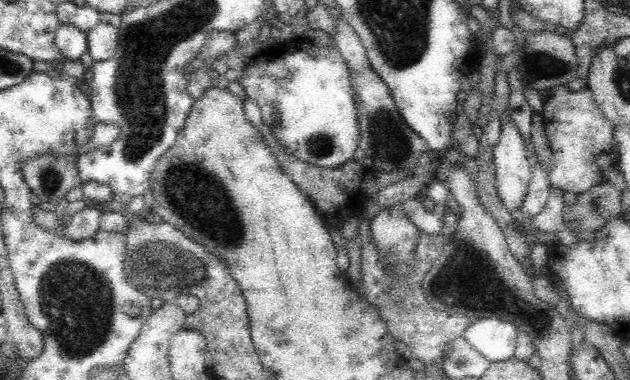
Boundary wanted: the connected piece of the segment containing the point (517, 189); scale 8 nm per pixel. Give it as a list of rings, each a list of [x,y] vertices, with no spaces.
[[[507,120],[501,124],[498,143],[494,147],[496,191],[509,212],[521,207],[530,181],[531,167],[525,144],[514,122]]]

